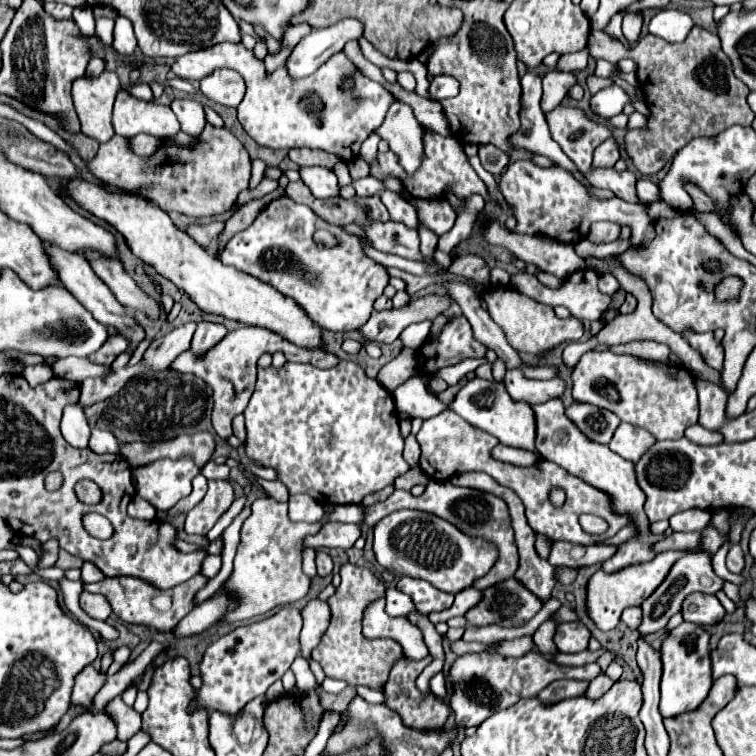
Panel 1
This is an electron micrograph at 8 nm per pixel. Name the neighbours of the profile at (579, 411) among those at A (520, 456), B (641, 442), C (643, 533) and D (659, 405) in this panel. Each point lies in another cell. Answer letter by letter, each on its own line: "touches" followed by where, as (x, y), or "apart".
A: apart
B: touches (614, 433)
C: touches (582, 431)
D: touches (599, 407)

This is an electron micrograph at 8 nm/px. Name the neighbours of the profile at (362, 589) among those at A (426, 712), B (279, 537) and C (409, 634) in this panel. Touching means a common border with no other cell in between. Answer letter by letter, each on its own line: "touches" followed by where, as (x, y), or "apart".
A: touches (390, 672)
B: apart
C: touches (382, 637)

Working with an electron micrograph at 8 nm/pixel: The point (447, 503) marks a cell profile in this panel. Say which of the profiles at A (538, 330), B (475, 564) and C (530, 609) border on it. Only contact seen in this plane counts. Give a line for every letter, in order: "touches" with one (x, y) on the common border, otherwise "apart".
A: apart
B: touches (453, 525)
C: touches (498, 583)

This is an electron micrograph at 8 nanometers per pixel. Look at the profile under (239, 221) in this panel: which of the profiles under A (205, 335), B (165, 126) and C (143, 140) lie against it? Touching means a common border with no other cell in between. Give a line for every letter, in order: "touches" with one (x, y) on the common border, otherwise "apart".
A: apart
B: apart
C: apart

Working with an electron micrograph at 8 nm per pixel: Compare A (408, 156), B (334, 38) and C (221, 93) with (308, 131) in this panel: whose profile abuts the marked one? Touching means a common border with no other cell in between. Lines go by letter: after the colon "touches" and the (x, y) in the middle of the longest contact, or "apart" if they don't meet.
A: touches (385, 113)
B: touches (313, 72)
C: touches (237, 73)

